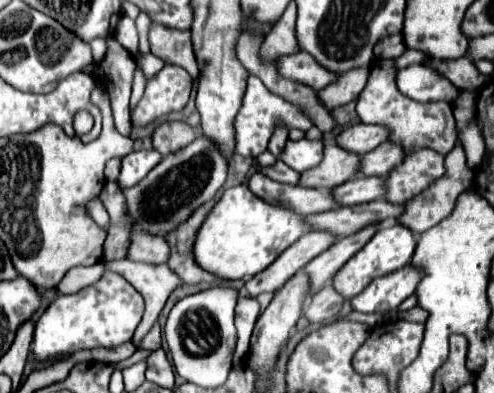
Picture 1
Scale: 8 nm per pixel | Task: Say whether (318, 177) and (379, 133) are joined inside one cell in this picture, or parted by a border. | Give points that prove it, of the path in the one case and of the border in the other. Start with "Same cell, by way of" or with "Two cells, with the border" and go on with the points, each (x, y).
Two cells, with the border (335, 143), (339, 145), (339, 148), (347, 150), (347, 152), (362, 155)

